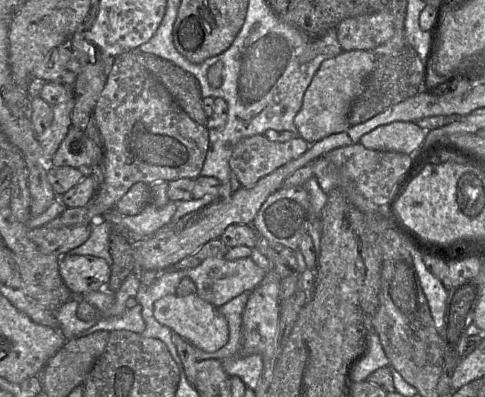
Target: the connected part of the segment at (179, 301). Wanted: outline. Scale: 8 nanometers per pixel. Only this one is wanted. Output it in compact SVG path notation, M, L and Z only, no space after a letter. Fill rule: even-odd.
M197 293L164 296L154 303L153 315L158 323L187 340L193 347L205 352L216 352L228 342L229 329L226 319L217 308L201 299Z

